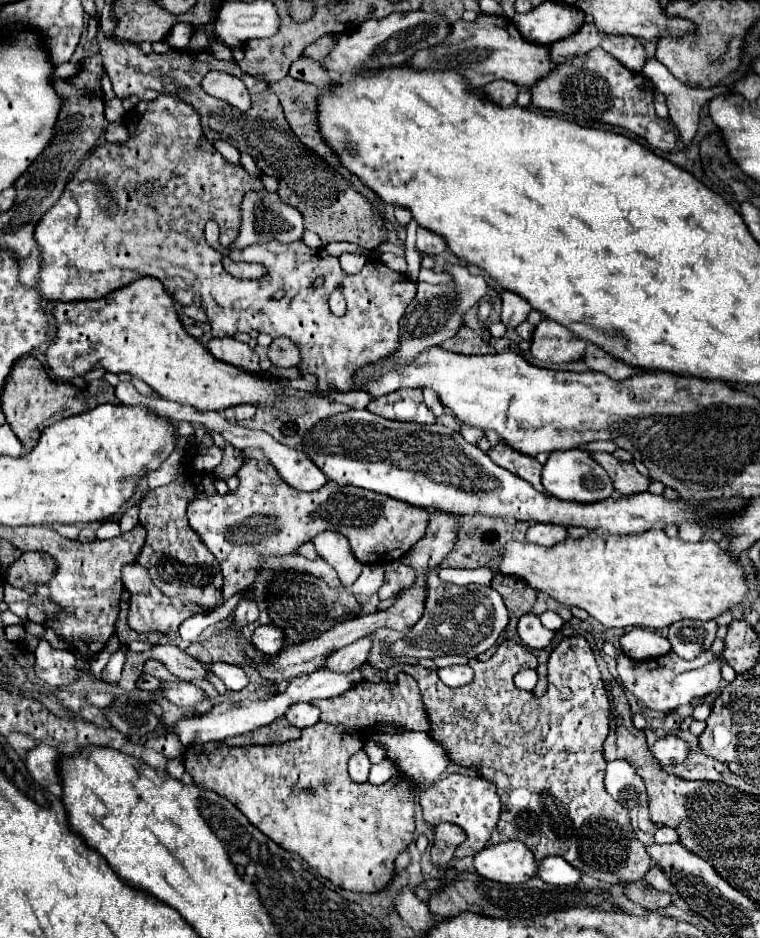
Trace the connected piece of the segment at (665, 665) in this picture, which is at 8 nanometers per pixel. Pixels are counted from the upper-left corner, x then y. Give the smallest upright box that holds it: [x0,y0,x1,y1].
[603,643,721,713]

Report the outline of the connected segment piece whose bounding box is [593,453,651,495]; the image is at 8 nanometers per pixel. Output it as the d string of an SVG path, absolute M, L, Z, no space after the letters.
M593 453L593 457L609 473L613 487L619 495L631 495L631 493L641 493L649 489L651 479L641 475L631 463L617 461L611 453Z

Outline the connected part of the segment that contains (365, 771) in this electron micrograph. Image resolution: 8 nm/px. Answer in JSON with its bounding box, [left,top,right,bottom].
[349,749,369,783]

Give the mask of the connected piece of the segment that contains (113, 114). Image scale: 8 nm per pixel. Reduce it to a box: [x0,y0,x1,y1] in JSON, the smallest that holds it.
[105,97,126,122]

